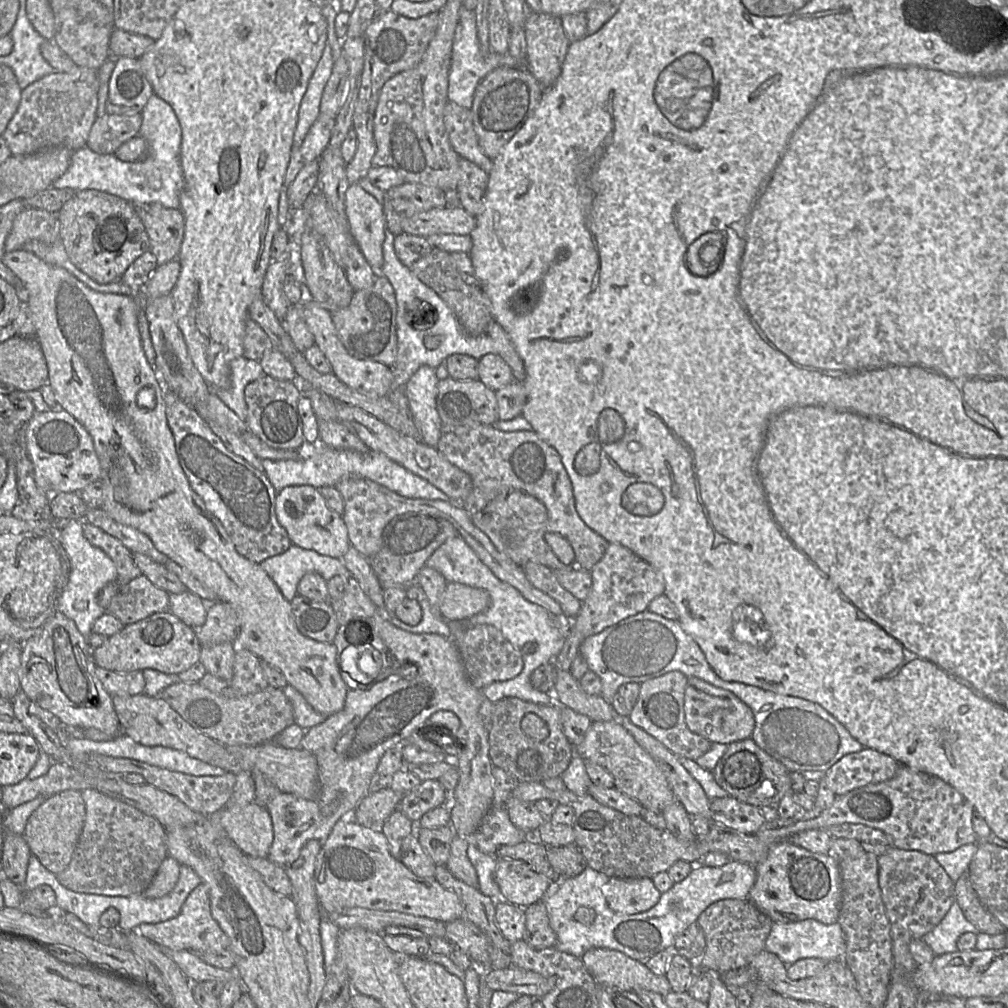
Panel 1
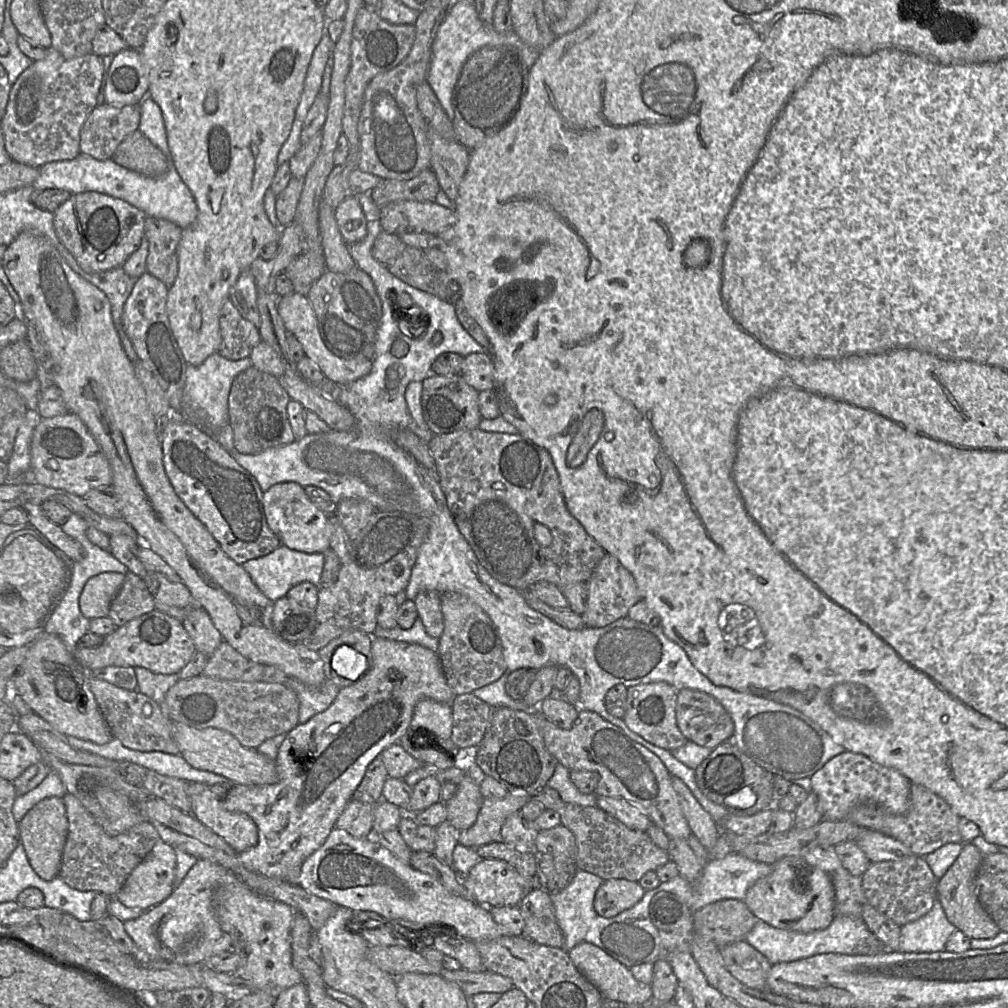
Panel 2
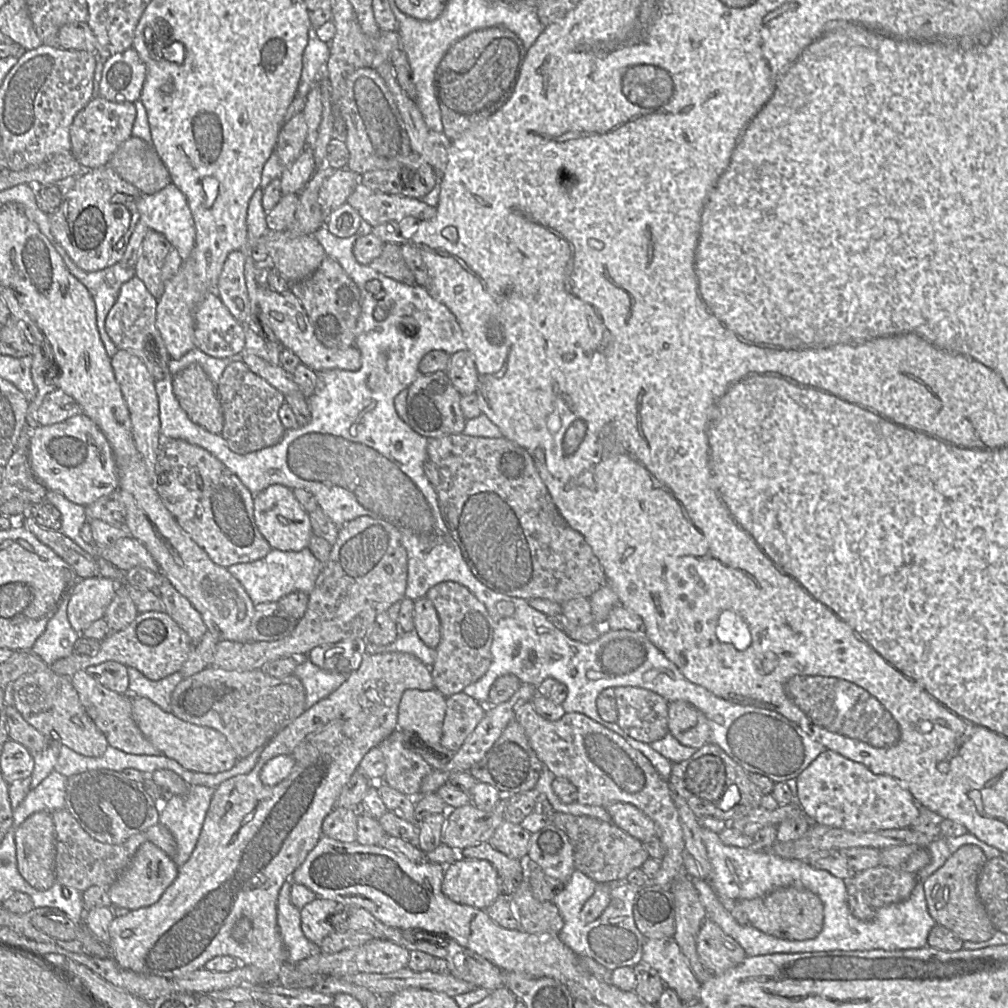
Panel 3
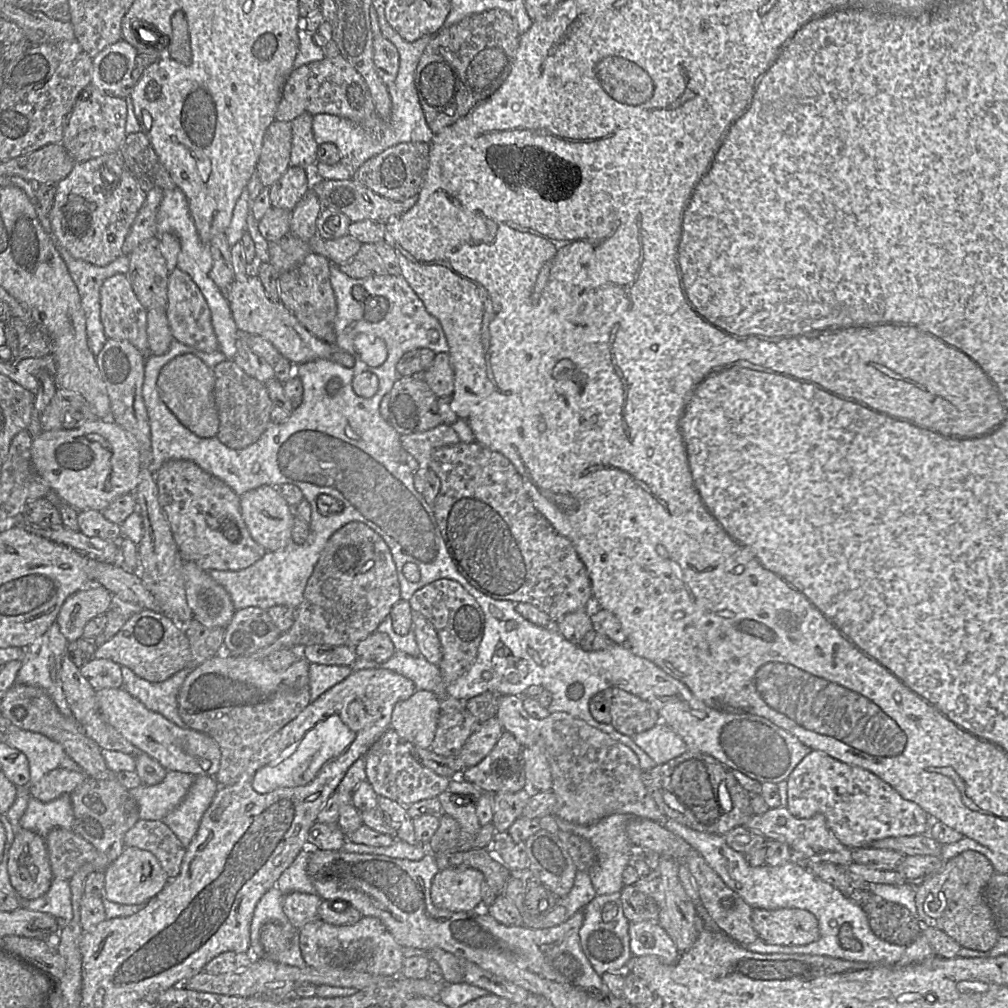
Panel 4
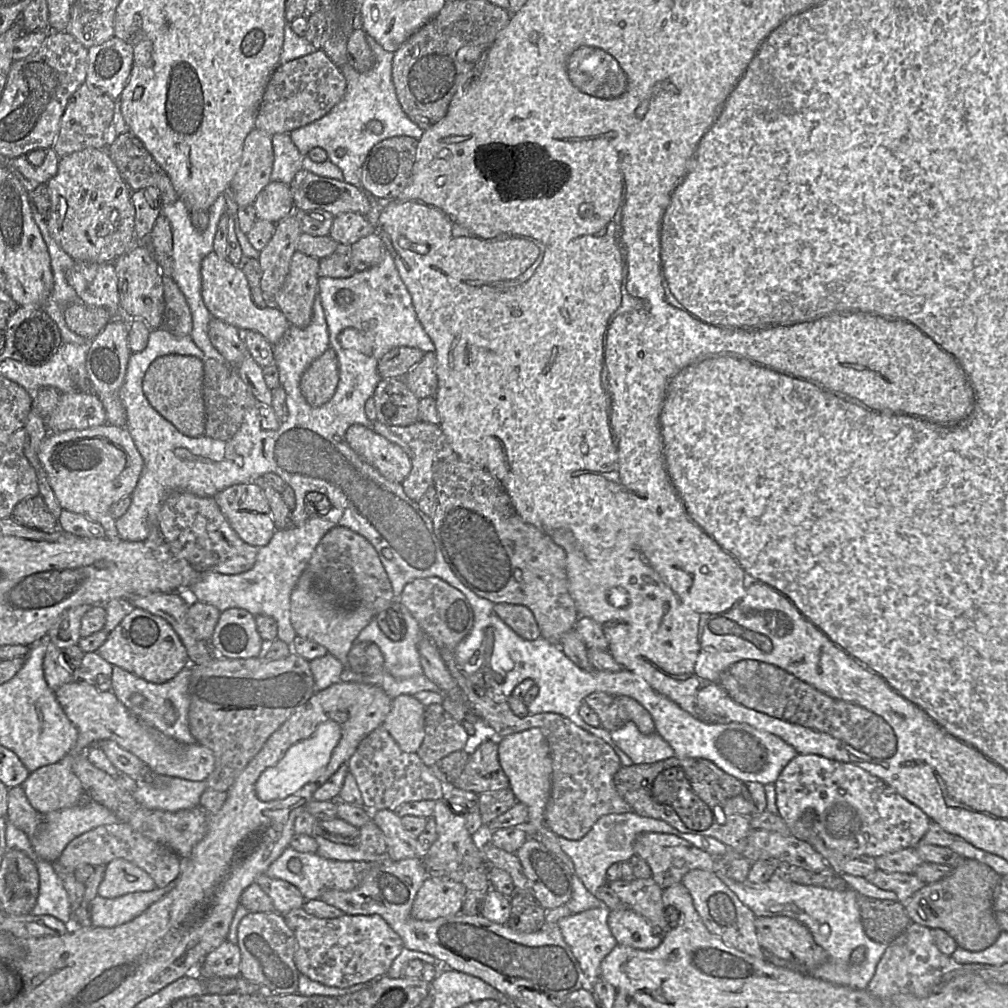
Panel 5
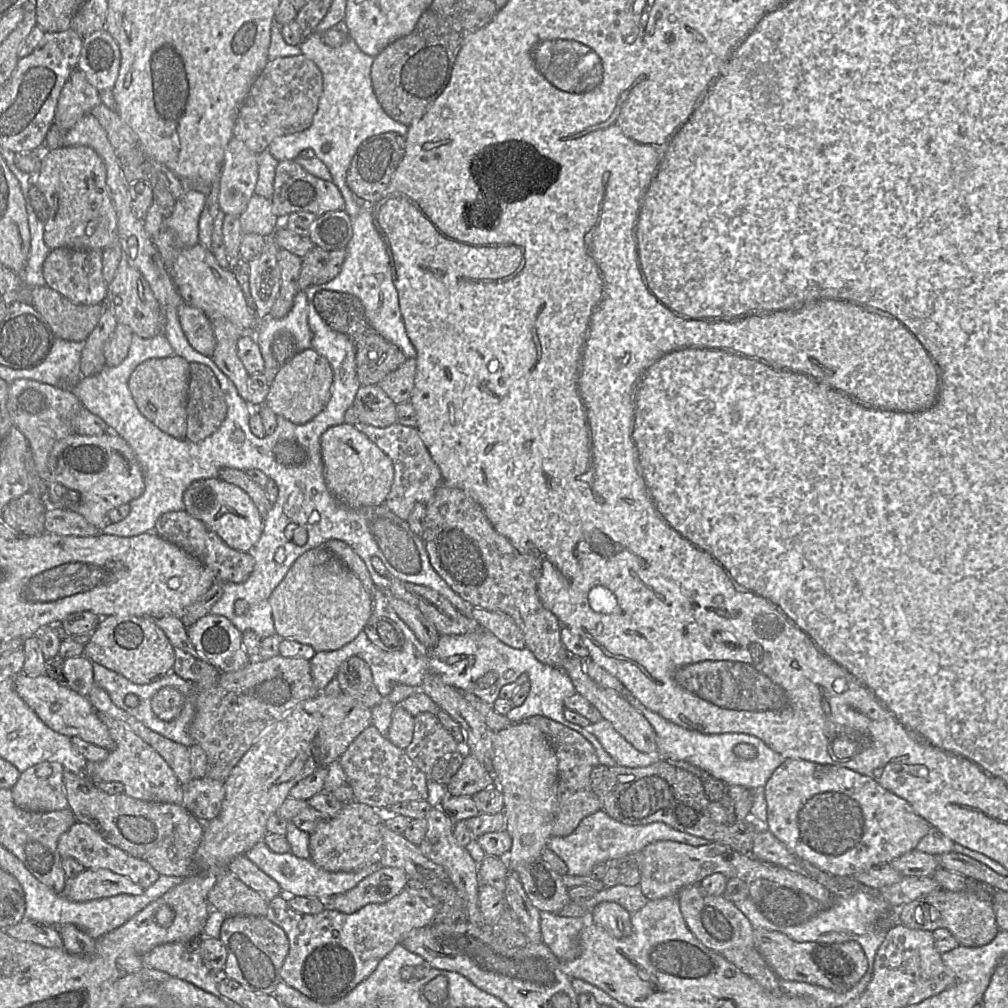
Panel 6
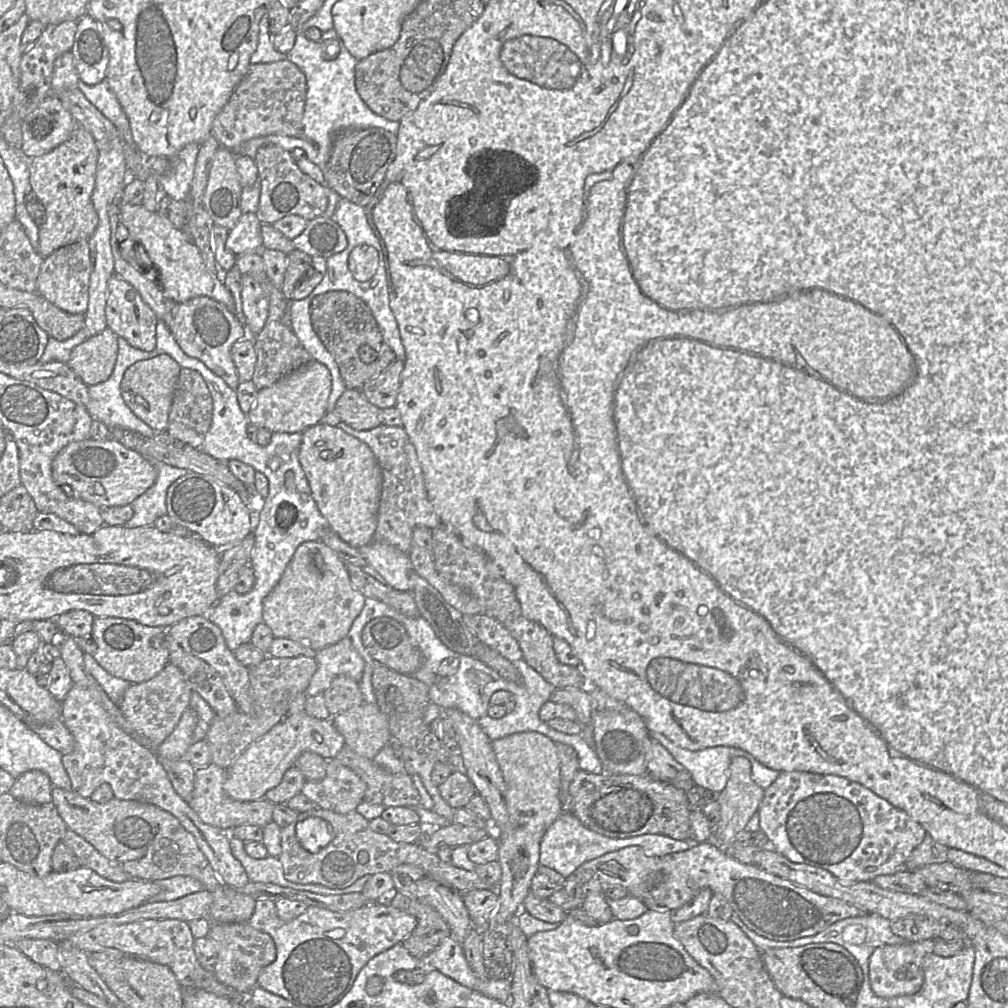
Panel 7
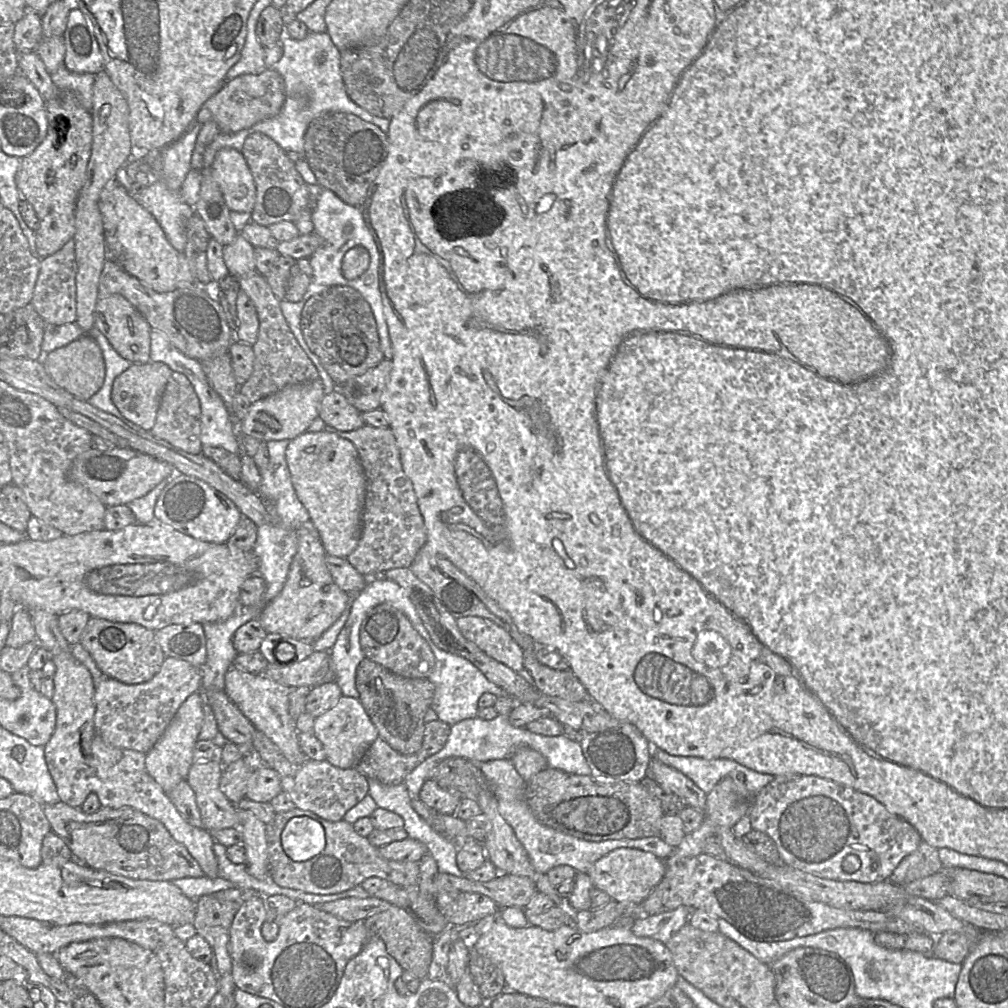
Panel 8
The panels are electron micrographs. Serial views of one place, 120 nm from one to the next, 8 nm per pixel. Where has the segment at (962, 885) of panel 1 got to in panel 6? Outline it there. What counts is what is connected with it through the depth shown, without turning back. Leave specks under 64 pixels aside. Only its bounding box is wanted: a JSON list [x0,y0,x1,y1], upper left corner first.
[897,888,999,947]

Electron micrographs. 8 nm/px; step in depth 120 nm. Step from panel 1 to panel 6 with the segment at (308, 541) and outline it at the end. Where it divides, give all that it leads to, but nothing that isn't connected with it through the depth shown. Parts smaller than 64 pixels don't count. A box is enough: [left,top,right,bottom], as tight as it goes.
[183,478,264,553]

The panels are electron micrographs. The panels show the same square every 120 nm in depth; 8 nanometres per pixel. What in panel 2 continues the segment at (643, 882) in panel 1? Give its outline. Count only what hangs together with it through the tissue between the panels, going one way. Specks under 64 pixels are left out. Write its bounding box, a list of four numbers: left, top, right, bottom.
[594,879,646,918]

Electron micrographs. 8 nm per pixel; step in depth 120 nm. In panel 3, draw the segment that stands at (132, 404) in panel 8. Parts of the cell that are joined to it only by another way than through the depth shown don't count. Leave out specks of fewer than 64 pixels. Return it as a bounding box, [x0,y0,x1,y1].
[171,363,224,434]

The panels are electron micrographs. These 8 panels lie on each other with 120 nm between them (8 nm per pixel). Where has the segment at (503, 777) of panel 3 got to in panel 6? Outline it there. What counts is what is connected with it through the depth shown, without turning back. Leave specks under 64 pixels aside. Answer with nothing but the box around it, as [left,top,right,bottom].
[445,755,496,796]

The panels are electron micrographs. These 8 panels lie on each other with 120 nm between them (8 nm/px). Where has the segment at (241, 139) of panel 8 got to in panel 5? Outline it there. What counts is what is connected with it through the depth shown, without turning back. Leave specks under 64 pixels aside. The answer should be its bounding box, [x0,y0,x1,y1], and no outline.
[289,35,424,186]

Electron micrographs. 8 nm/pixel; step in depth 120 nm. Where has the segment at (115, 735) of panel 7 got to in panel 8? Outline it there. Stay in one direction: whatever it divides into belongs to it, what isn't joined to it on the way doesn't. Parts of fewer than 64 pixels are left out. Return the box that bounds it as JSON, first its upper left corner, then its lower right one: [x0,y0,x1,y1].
[44,649,218,877]

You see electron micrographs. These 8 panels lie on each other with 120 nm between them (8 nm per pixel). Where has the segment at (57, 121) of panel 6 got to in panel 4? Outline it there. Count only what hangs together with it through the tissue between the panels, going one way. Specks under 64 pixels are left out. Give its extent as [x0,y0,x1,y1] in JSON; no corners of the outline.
[61,84,127,162]

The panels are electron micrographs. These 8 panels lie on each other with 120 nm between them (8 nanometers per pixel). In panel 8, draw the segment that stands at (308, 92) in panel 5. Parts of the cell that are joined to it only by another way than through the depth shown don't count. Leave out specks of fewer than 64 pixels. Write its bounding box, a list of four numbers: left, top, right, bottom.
[196,69,286,133]

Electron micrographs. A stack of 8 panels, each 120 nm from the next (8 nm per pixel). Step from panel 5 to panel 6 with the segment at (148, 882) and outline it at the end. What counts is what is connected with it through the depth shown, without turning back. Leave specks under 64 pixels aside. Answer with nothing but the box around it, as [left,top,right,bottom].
[61,869,144,902]

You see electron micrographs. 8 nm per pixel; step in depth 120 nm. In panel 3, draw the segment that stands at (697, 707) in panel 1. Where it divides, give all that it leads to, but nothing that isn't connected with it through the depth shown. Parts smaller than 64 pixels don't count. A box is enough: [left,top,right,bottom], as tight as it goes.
[668,701,711,749]

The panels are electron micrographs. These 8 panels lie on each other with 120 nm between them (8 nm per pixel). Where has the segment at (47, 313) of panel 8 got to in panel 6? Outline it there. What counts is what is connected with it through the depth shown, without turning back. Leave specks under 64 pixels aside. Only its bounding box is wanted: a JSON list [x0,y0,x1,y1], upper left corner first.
[43,248,108,305]

